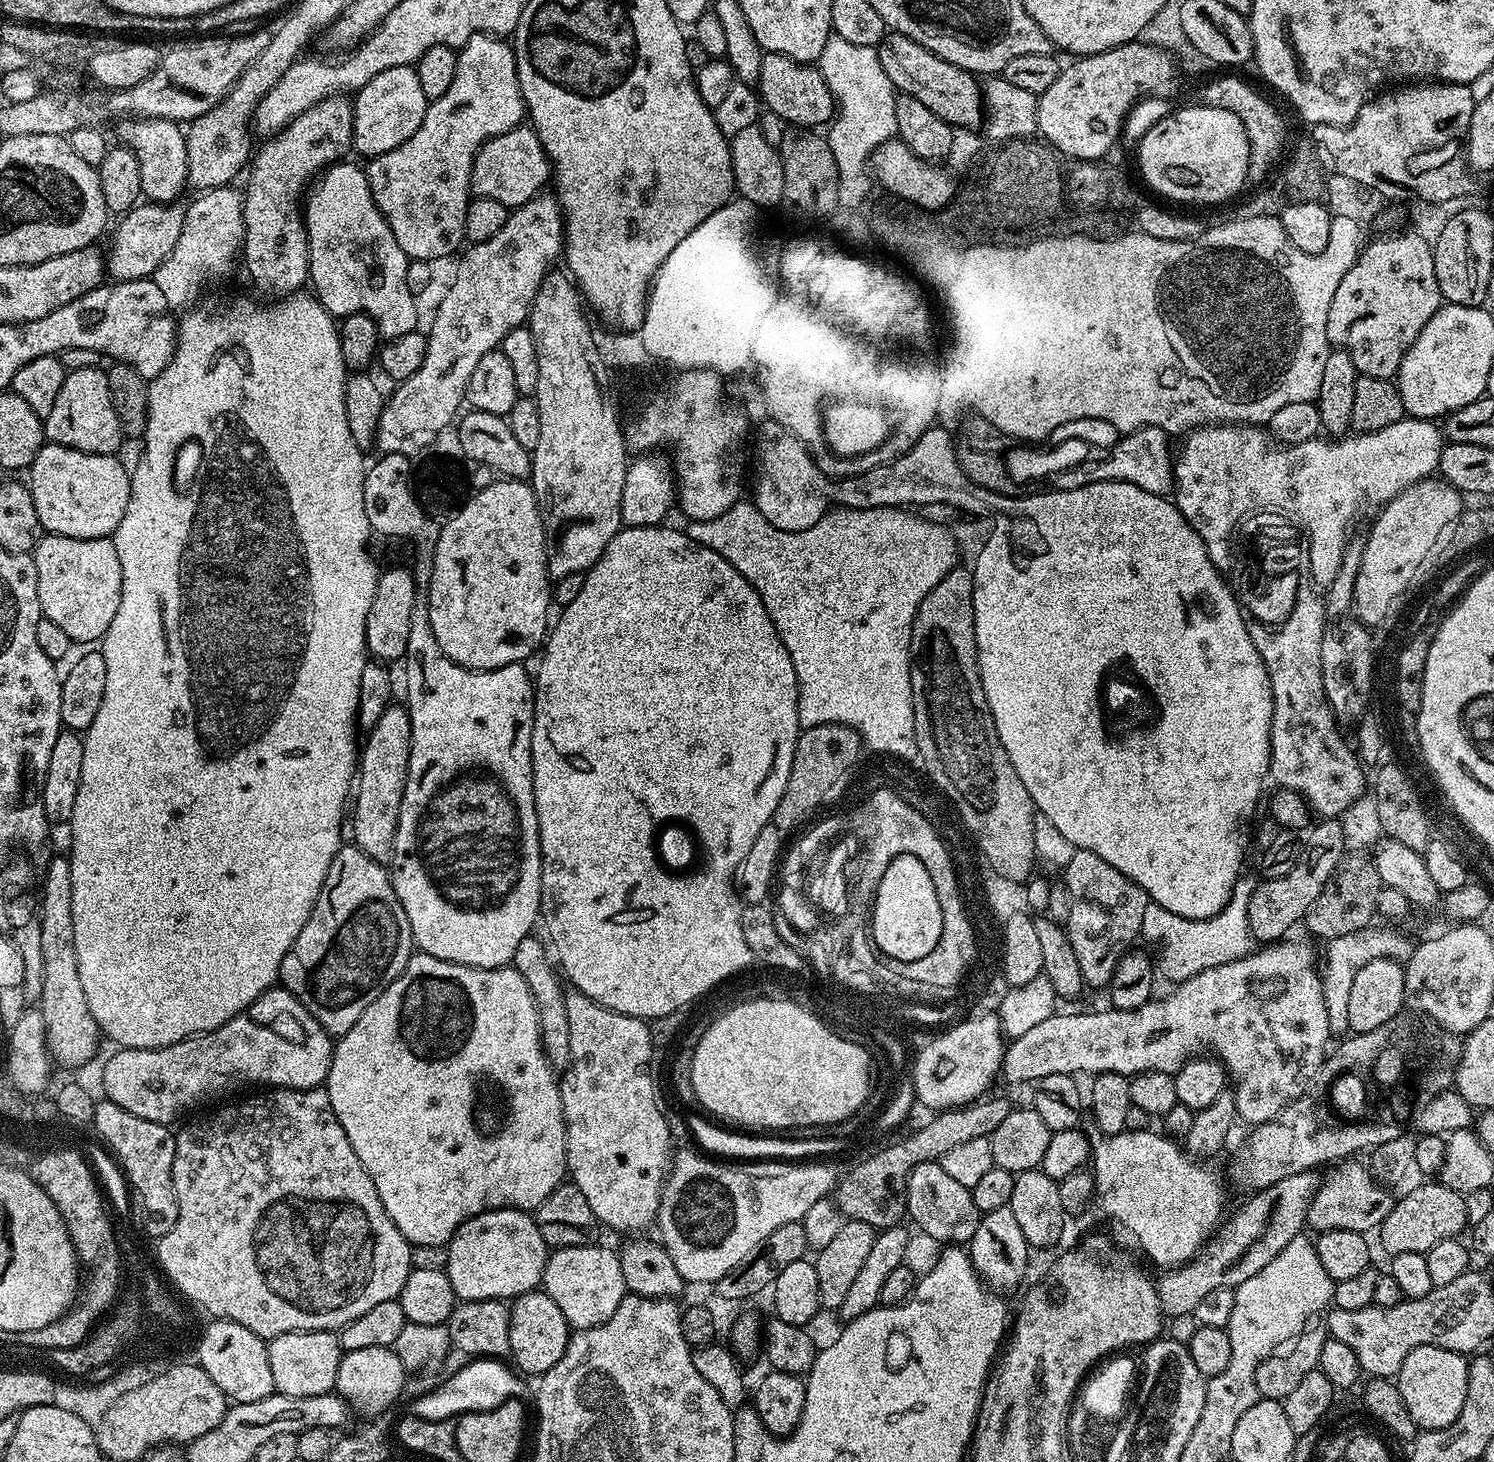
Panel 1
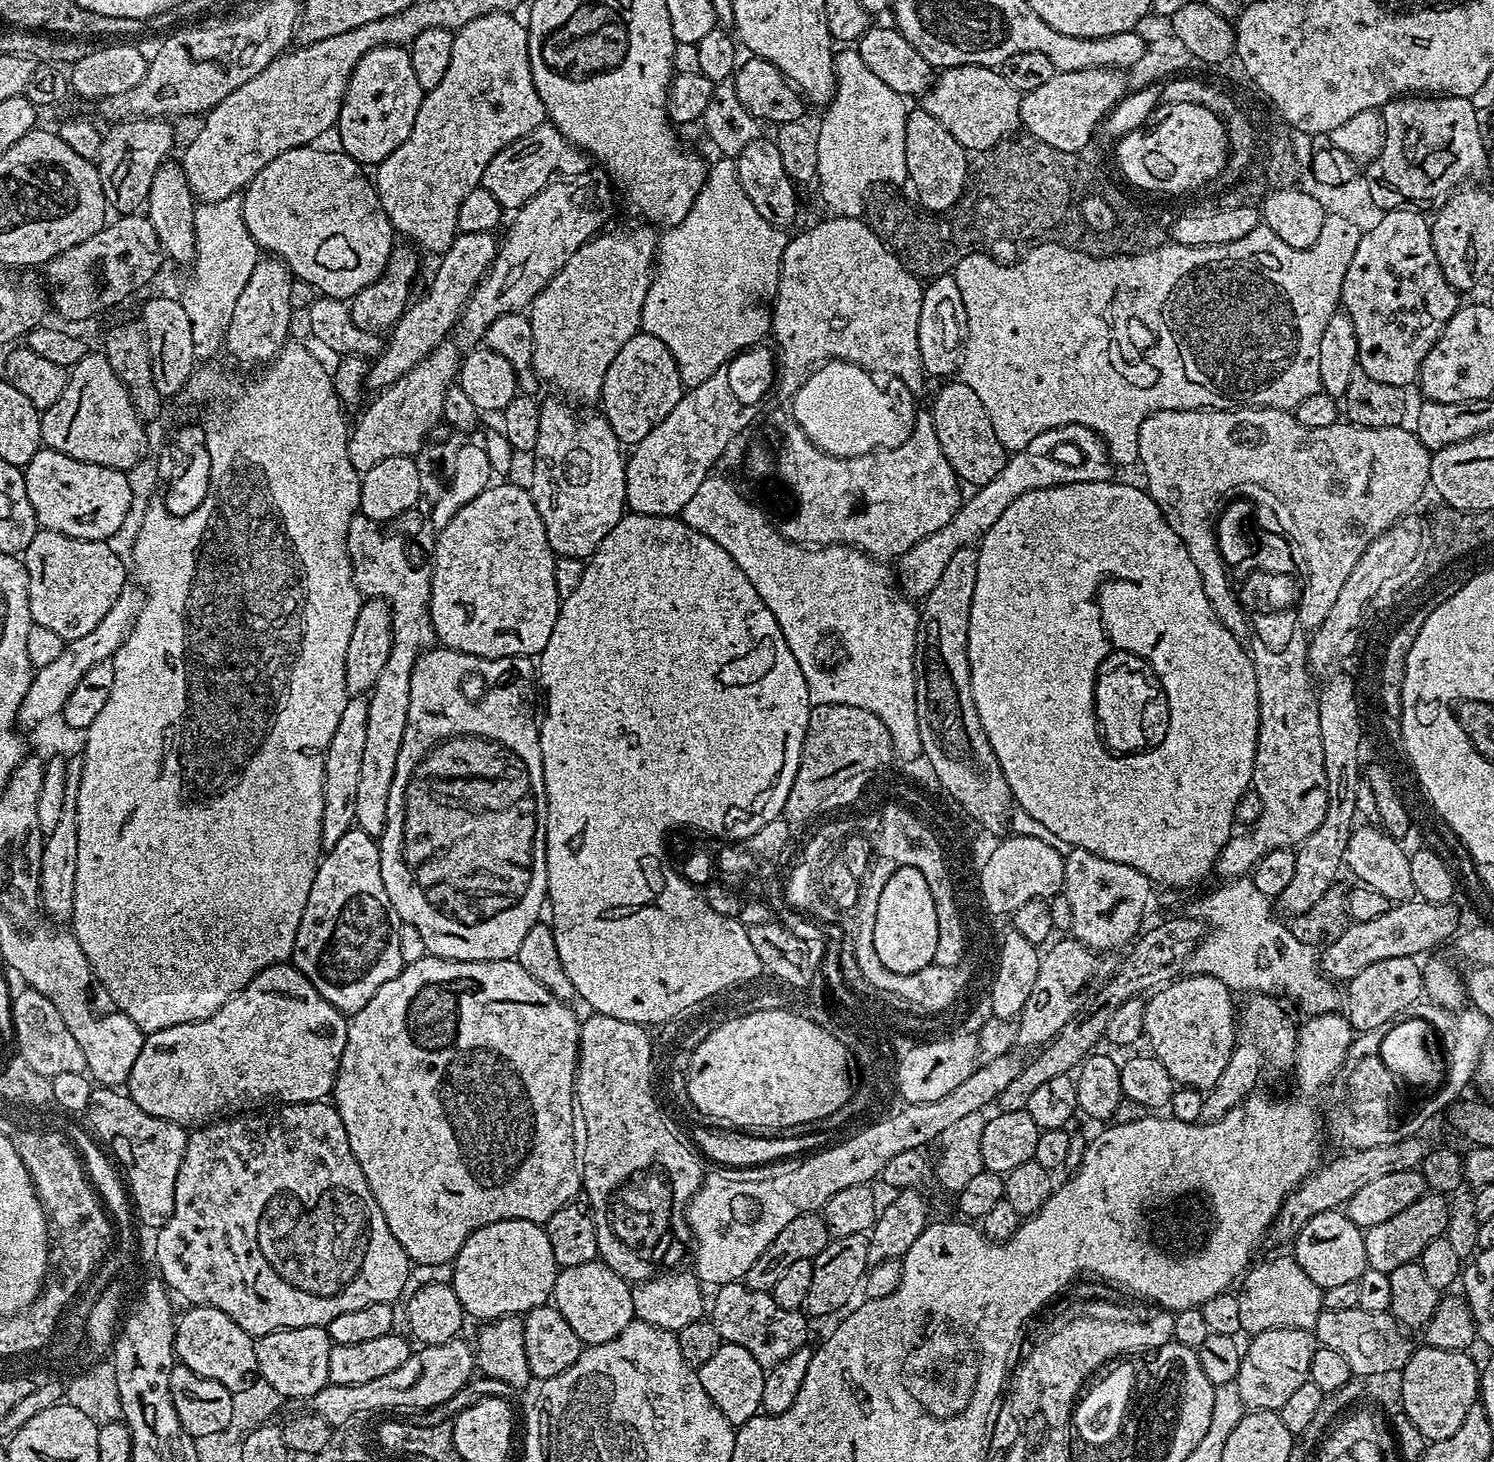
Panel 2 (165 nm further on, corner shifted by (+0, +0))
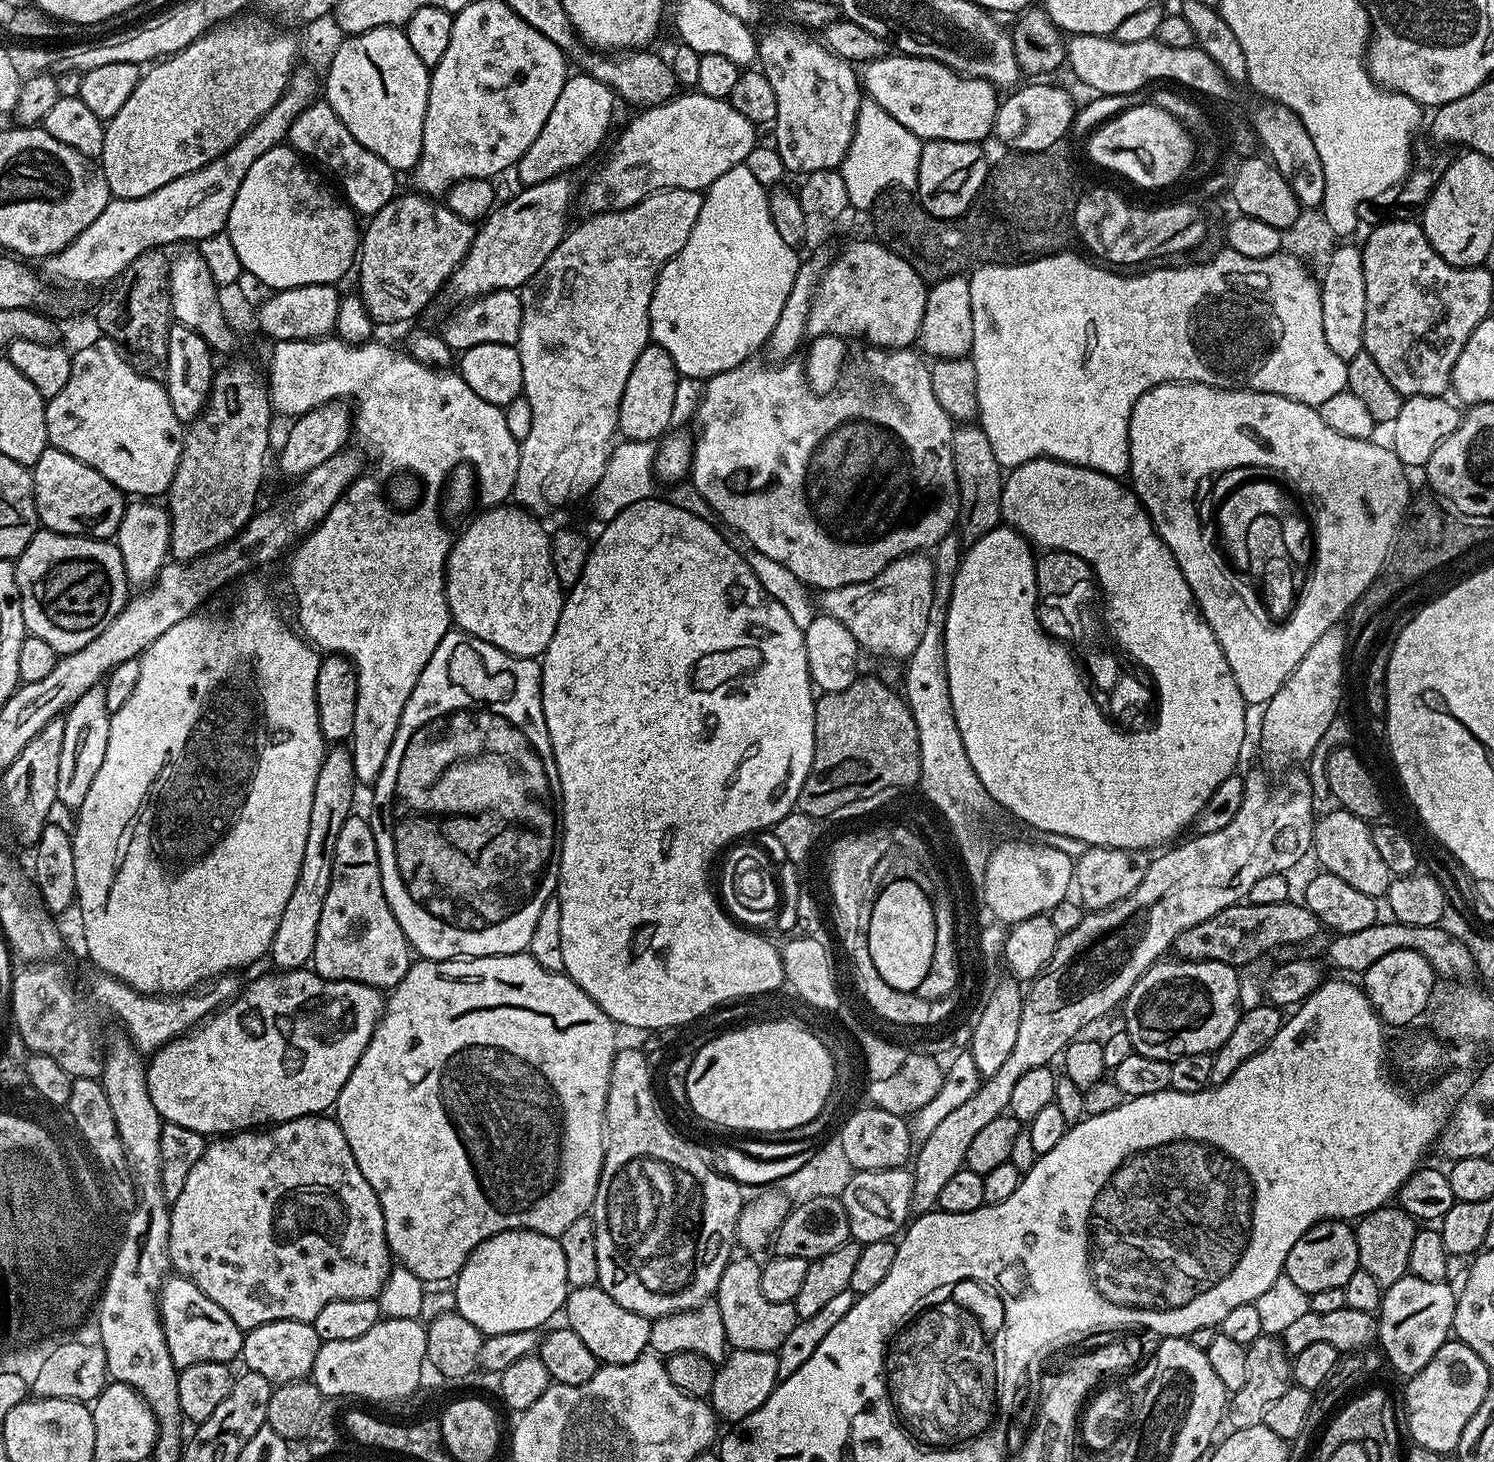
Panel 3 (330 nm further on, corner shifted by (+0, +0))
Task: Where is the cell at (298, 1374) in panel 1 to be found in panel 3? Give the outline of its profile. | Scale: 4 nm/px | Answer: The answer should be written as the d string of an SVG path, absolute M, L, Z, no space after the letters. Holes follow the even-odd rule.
M279 1320L263 1324L257 1328L249 1328L244 1332L244 1345L240 1348L239 1359L244 1360L243 1367L249 1372L262 1374L274 1386L289 1384L295 1380L306 1380L312 1375L314 1358L318 1358L318 1350L322 1341L318 1338L318 1330L307 1320Z

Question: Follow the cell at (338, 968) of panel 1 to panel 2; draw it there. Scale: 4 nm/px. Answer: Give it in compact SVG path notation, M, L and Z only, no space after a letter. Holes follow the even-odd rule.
M353 826L349 832L342 834L334 850L323 853L316 866L310 898L306 898L306 910L302 910L302 918L298 922L291 963L314 986L314 990L330 1002L330 1006L345 1014L355 1014L404 968L406 957L400 945L400 928L402 921L390 902L390 894L386 894L386 882L382 882L377 837Z

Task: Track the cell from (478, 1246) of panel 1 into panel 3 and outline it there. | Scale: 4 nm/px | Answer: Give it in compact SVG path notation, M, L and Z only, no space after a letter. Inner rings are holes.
M515 1228L486 1238L466 1258L462 1270L454 1277L456 1311L466 1322L470 1322L485 1337L494 1334L514 1334L514 1330L540 1330L552 1315L559 1313L568 1300L566 1258L562 1246L555 1236L538 1234L525 1228Z

